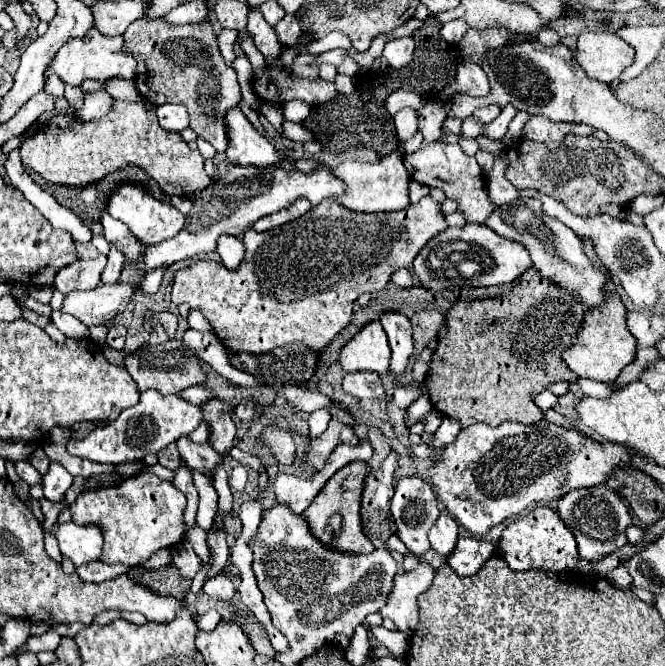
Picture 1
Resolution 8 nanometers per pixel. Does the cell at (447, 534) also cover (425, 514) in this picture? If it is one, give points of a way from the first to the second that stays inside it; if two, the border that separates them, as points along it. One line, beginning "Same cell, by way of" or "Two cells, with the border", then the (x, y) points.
Two cells, with the border (432, 550), (428, 532), (439, 518), (440, 511)

